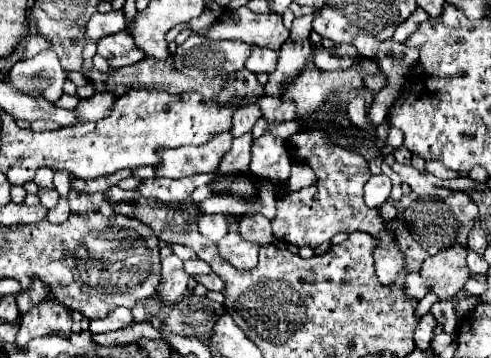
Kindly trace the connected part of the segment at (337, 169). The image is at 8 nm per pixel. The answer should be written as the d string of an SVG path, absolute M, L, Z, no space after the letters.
M302 129L294 133L286 141L288 153L294 157L296 163L308 165L316 173L316 183L310 187L304 187L296 193L286 191L280 185L274 185L276 189L276 217L272 219L272 235L274 239L294 245L294 247L304 247L310 245L316 249L318 245L330 241L336 233L354 233L354 231L364 231L370 233L376 239L376 249L374 249L374 267L376 275L382 285L394 285L400 271L406 267L406 259L402 251L398 249L398 241L394 241L394 231L388 231L388 223L392 219L384 219L380 215L380 209L366 207L362 199L362 187L370 179L370 169L368 161L352 149L344 149L338 145L326 129Z

